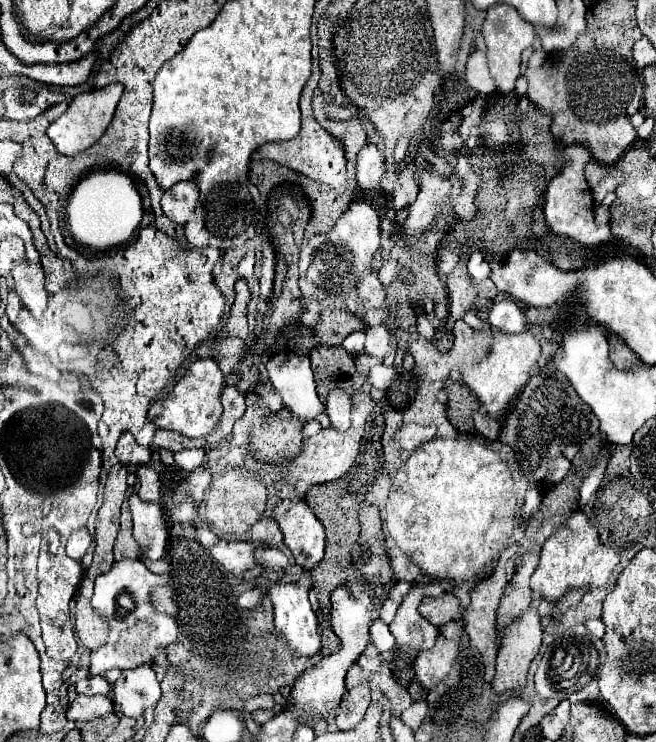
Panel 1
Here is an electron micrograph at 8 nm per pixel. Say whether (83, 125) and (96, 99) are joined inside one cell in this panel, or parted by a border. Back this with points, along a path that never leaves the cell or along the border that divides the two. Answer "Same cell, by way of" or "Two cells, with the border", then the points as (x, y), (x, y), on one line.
Same cell, by way of (88, 123)

